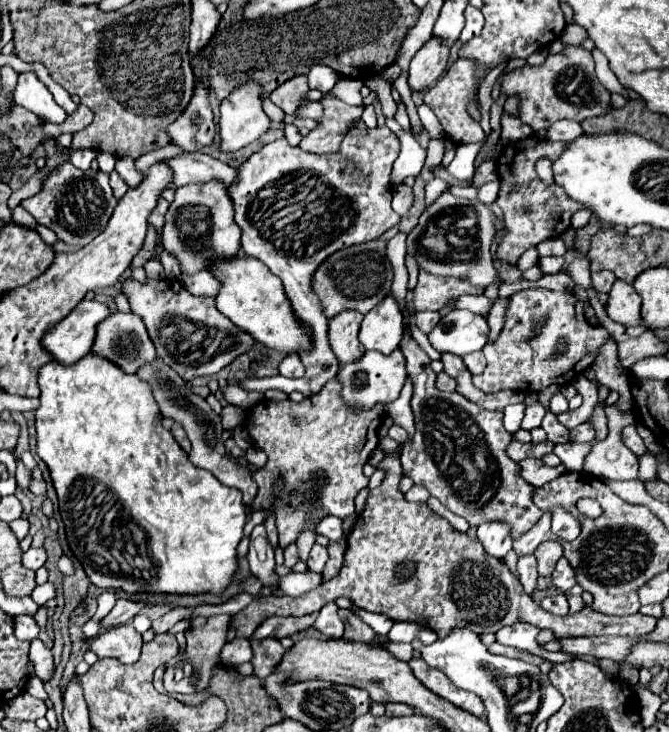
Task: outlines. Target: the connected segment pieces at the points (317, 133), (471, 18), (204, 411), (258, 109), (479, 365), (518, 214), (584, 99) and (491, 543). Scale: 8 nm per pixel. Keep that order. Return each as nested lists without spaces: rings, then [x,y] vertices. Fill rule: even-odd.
[[[324,97],[324,115],[320,117],[320,127],[312,129],[302,141],[300,149],[310,153],[334,153],[338,151],[344,133],[350,123],[362,115],[362,107],[352,107],[334,97]]]
[[[468,5],[466,11],[464,11],[464,17],[466,17],[466,27],[462,29],[462,35],[460,35],[460,41],[466,43],[470,41],[472,37],[478,37],[480,31],[482,31],[482,25],[484,25],[484,17],[480,13],[480,9]]]
[[[156,357],[156,361],[150,361],[148,365],[142,365],[136,371],[136,377],[144,379],[154,393],[156,403],[160,405],[160,411],[164,413],[164,417],[174,419],[176,423],[180,423],[192,443],[192,451],[190,451],[190,461],[196,467],[202,467],[206,471],[210,471],[214,477],[218,477],[226,487],[236,487],[238,491],[242,491],[244,495],[244,503],[250,505],[254,495],[256,495],[256,483],[252,481],[252,477],[248,475],[246,469],[238,467],[236,461],[232,457],[228,457],[224,453],[224,439],[222,439],[222,421],[220,415],[212,411],[212,407],[206,403],[204,397],[192,393],[192,389],[188,387],[188,381],[184,381],[172,367],[164,365],[164,361],[160,361],[160,357]]]
[[[256,81],[236,85],[220,105],[222,151],[238,151],[260,139],[270,129],[270,117],[262,109],[260,87]]]
[[[482,351],[468,353],[468,355],[464,355],[462,359],[464,359],[464,365],[468,367],[468,371],[470,371],[472,375],[480,375],[480,373],[484,373],[484,365],[486,365],[486,361],[484,361],[484,353],[482,353]]]
[[[542,137],[524,139],[516,143],[518,145],[508,145],[498,157],[498,173],[502,179],[500,179],[500,193],[496,197],[496,205],[502,209],[504,215],[504,235],[500,237],[496,257],[506,265],[516,265],[526,249],[536,247],[540,241],[564,233],[570,227],[572,213],[584,207],[572,201],[564,193],[564,189],[560,189],[556,183],[550,187],[544,185],[534,171],[534,163],[544,155],[548,155],[554,161],[564,149],[564,143],[548,143]]]
[[[564,47],[562,53],[548,55],[542,65],[524,65],[520,69],[504,73],[502,81],[500,81],[500,91],[506,97],[518,97],[518,101],[520,101],[518,109],[520,109],[522,123],[528,123],[536,131],[548,129],[558,119],[576,119],[576,121],[582,121],[582,119],[588,119],[588,117],[604,115],[610,109],[610,93],[596,79],[592,53],[586,51],[586,49],[582,49],[582,47]]]
[[[482,523],[478,527],[478,541],[496,559],[504,559],[506,553],[512,549],[510,527],[506,523]]]

